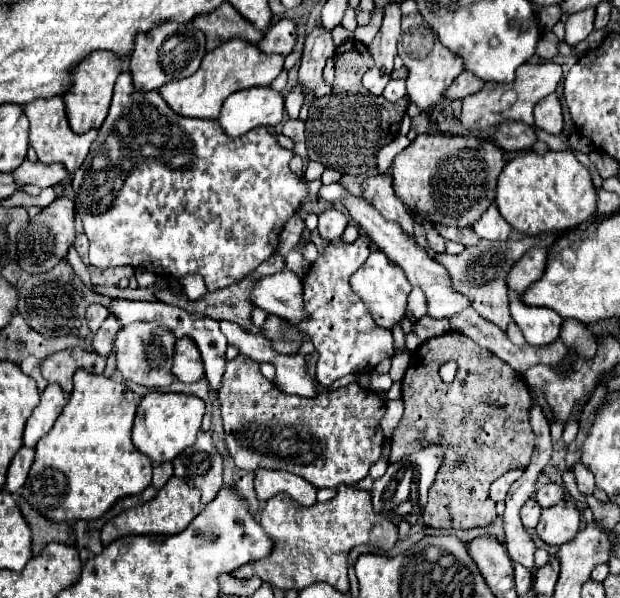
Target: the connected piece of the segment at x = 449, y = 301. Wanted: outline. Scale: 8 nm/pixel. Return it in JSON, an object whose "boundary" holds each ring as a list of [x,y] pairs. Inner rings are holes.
{"boundary":[[[347,194],[345,198],[341,198],[341,204],[349,212],[351,220],[365,230],[365,234],[375,242],[375,246],[379,250],[385,252],[389,262],[399,266],[403,270],[405,278],[413,286],[419,286],[425,292],[427,302],[429,302],[429,316],[433,316],[433,318],[449,318],[449,316],[453,316],[453,314],[457,314],[457,312],[461,312],[465,308],[469,308],[465,296],[455,296],[455,292],[451,292],[451,280],[447,280],[447,270],[441,264],[437,264],[433,258],[427,256],[427,252],[415,242],[413,234],[407,234],[403,228],[399,228],[399,224],[385,220],[373,206],[369,206],[359,196]]]}

